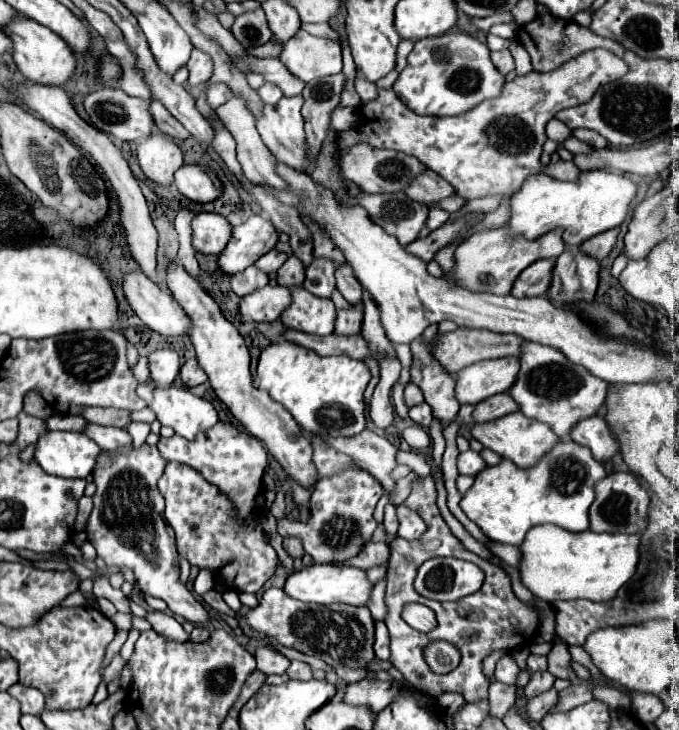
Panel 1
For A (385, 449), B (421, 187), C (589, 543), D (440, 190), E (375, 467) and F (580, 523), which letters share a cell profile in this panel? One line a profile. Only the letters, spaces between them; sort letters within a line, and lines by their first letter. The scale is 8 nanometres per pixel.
A E
B D
C
F

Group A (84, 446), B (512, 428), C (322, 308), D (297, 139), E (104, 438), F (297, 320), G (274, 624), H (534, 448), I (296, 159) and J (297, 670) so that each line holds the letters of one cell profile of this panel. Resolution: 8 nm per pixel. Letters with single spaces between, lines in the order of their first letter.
A
B H
C F
D I
E
G
J

